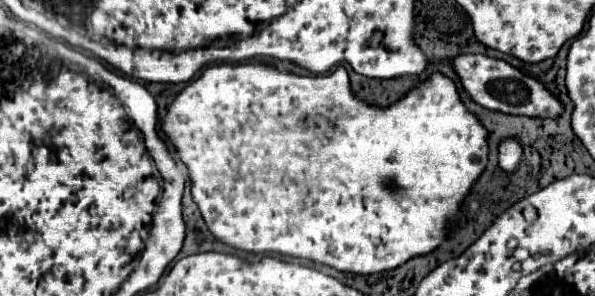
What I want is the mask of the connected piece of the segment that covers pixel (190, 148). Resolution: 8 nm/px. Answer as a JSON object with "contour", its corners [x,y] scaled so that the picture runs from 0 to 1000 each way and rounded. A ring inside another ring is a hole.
{"contour":[[[430,203],[402,213],[365,209],[348,226],[331,274],[314,287],[304,307],[301,334],[304,341],[294,341],[274,402],[274,443],[294,490],[304,544],[318,564],[324,679],[334,693],[345,757],[366,814],[418,855],[476,855],[529,889],[556,889],[556,902],[570,916],[610,929],[664,909],[697,861],[721,855],[738,834],[738,821],[751,794],[755,740],[768,720],[775,679],[792,645],[792,625],[818,557],[818,443],[812,436],[805,402],[788,382],[785,361],[775,348],[761,274],[745,260],[741,247],[728,247],[681,334],[661,348],[657,361],[637,368],[597,334],[583,240],[576,226],[566,226],[560,247],[536,260],[499,260],[489,247],[472,247],[462,226]]]}

